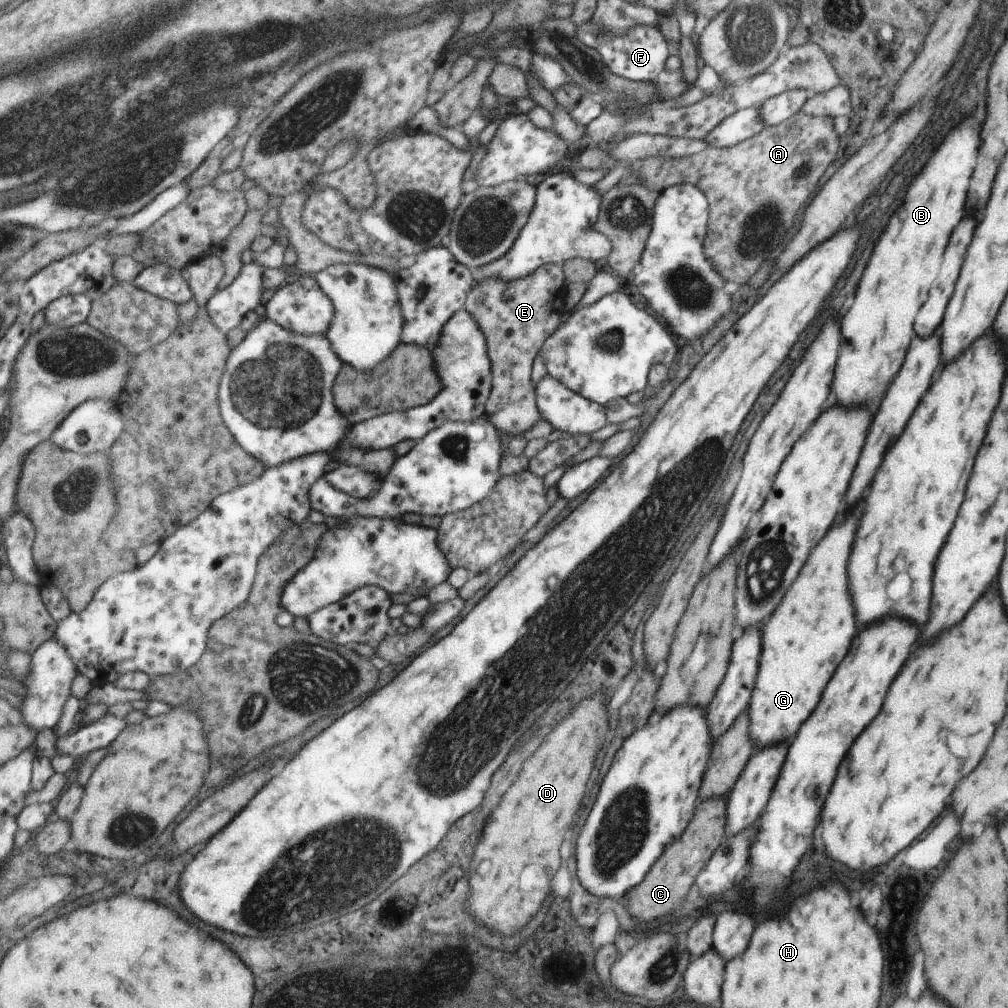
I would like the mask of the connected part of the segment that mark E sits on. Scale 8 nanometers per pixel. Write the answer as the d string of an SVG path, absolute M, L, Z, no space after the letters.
M547 263L525 278L514 281L483 279L468 290L463 309L472 316L483 333L492 369L484 416L496 425L498 431L515 436L529 430L542 418L530 370L544 340L559 322L555 302L561 302L563 273L557 263Z

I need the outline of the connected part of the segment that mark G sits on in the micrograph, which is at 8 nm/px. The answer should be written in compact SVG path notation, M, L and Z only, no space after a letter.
M859 504L857 510L851 510L841 522L833 524L833 532L819 540L813 547L813 556L809 556L809 564L801 568L801 576L797 576L797 584L789 588L789 596L781 600L781 608L769 616L763 624L765 632L765 656L761 656L761 676L757 676L757 688L753 688L753 700L749 700L749 736L753 742L761 746L777 744L781 740L789 740L797 726L811 714L817 706L819 694L825 688L827 680L831 678L837 664L847 654L851 638L855 636L855 618L853 618L853 604L847 592L847 576L845 564L849 558L849 550L855 538L855 528L859 522L863 506Z

